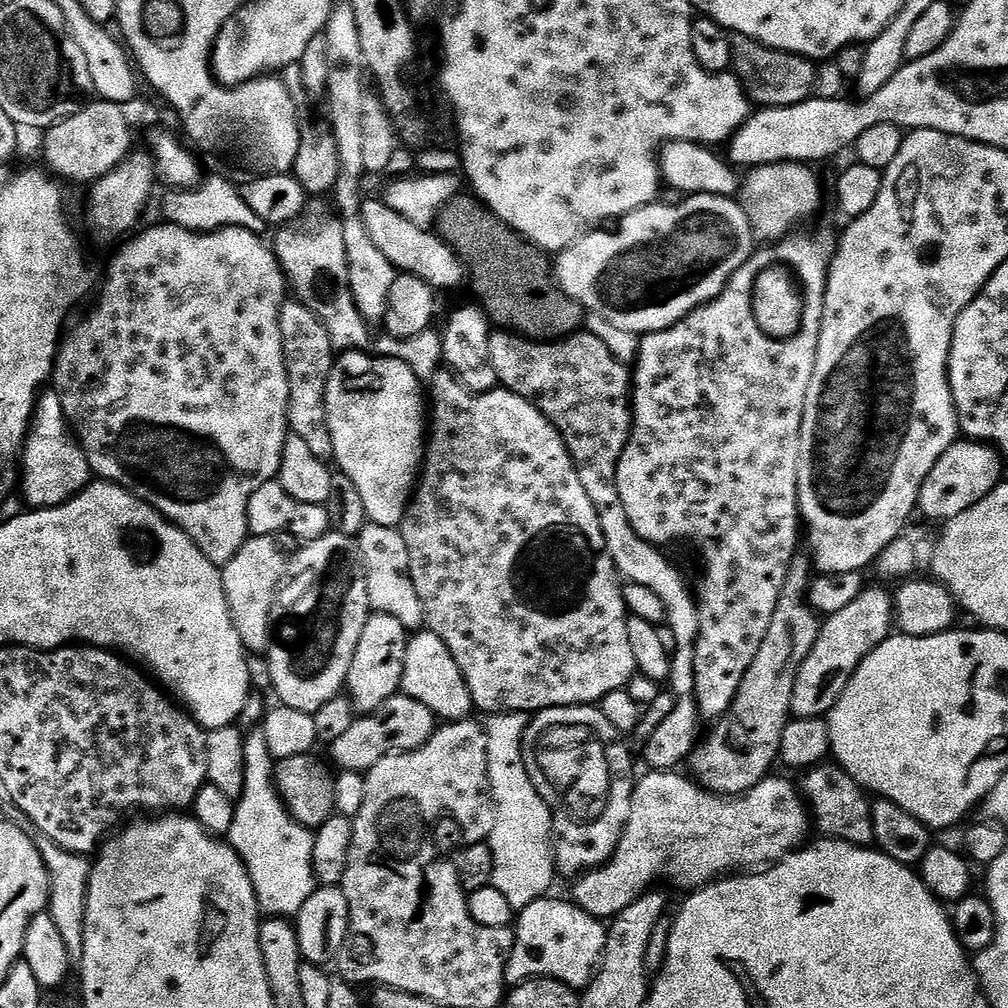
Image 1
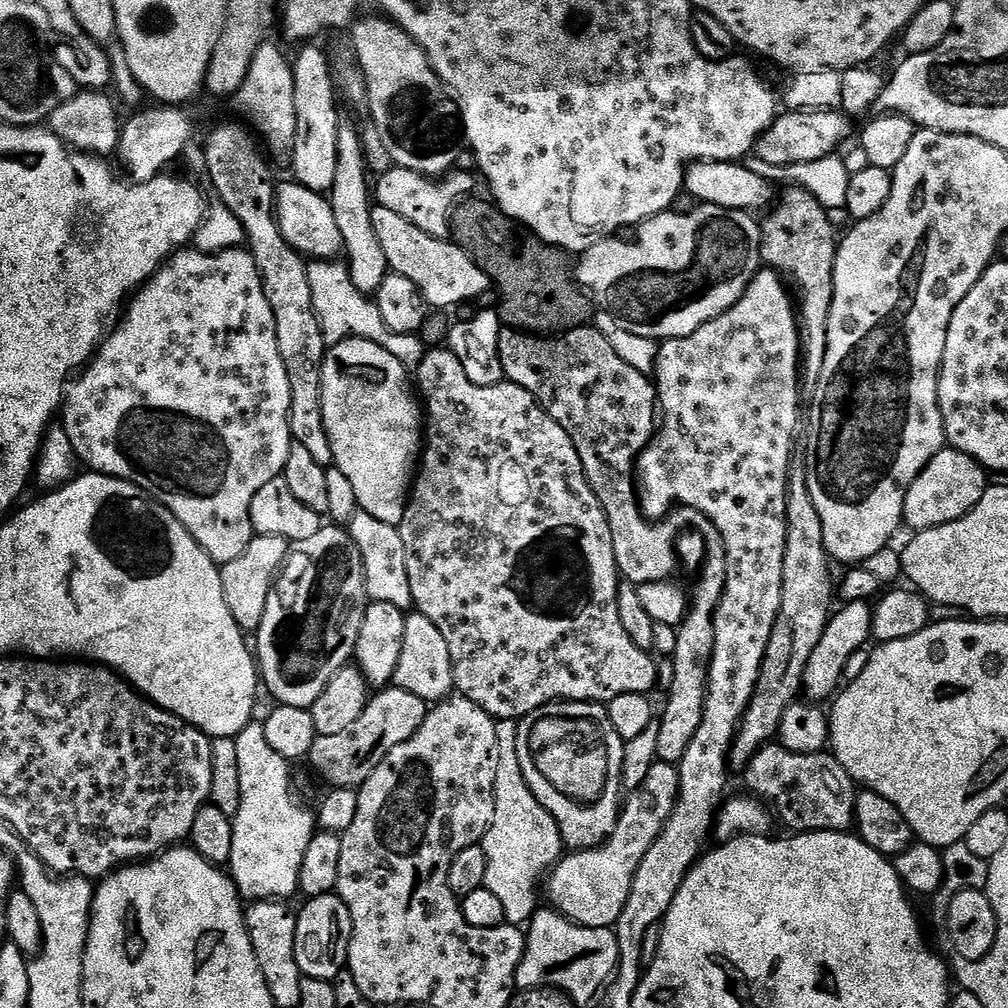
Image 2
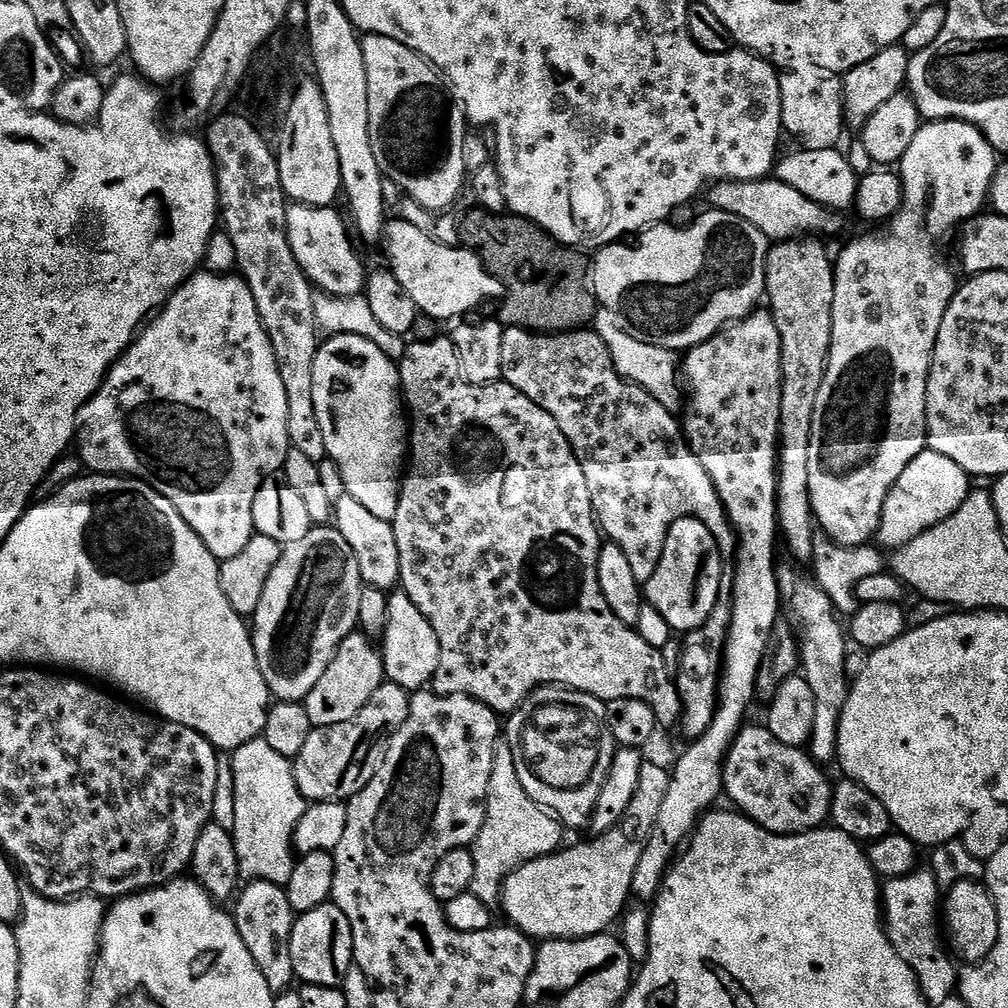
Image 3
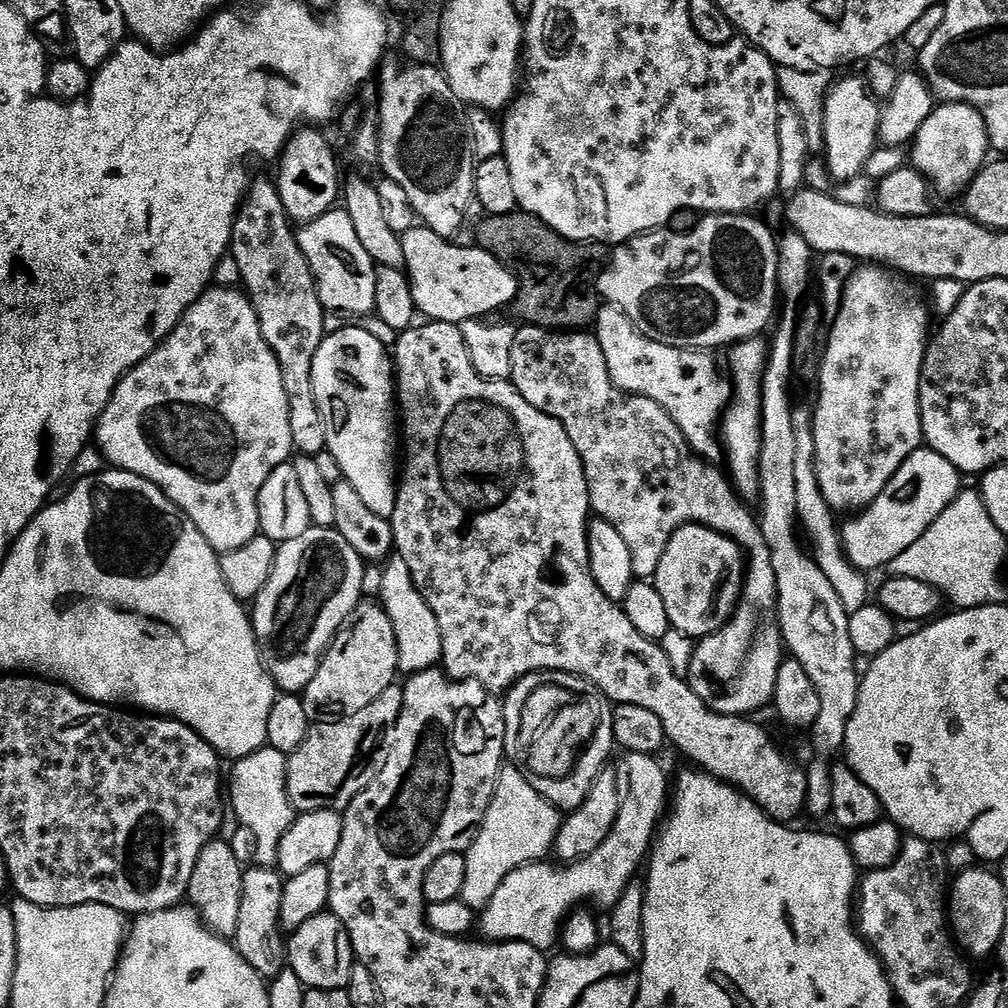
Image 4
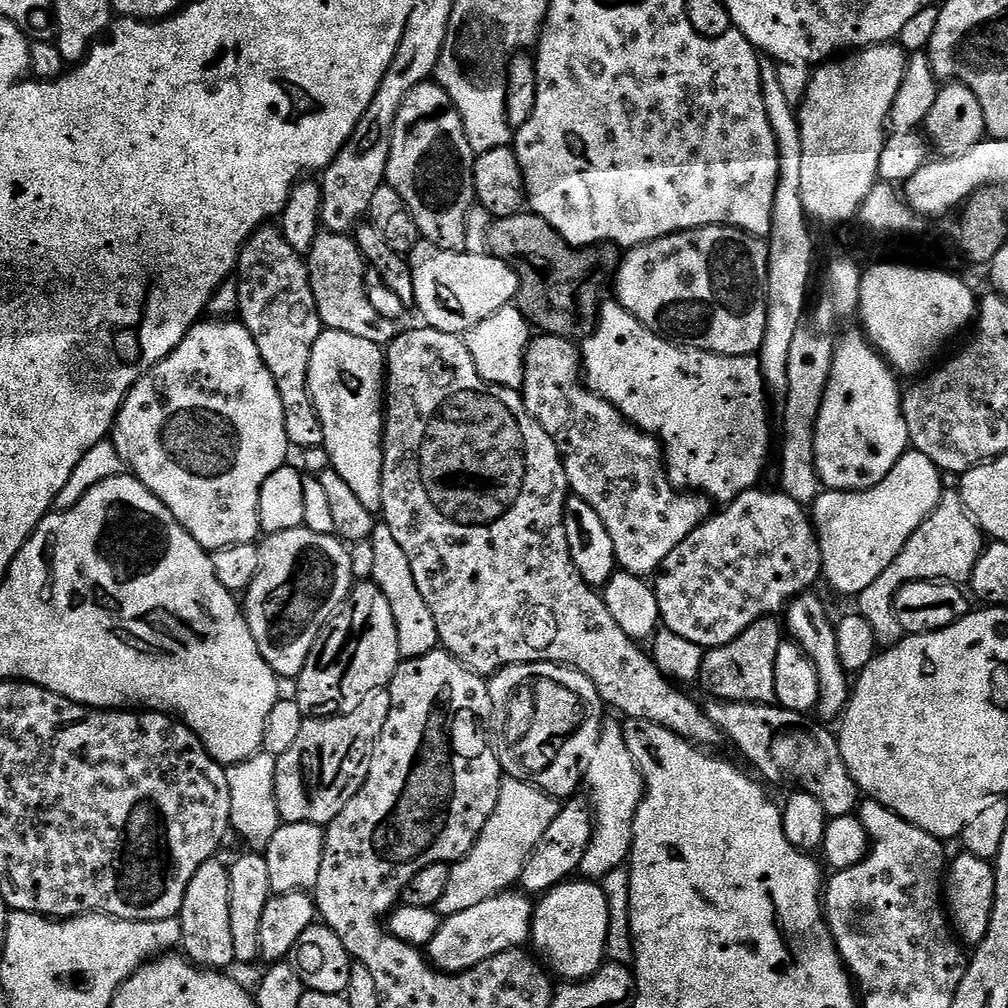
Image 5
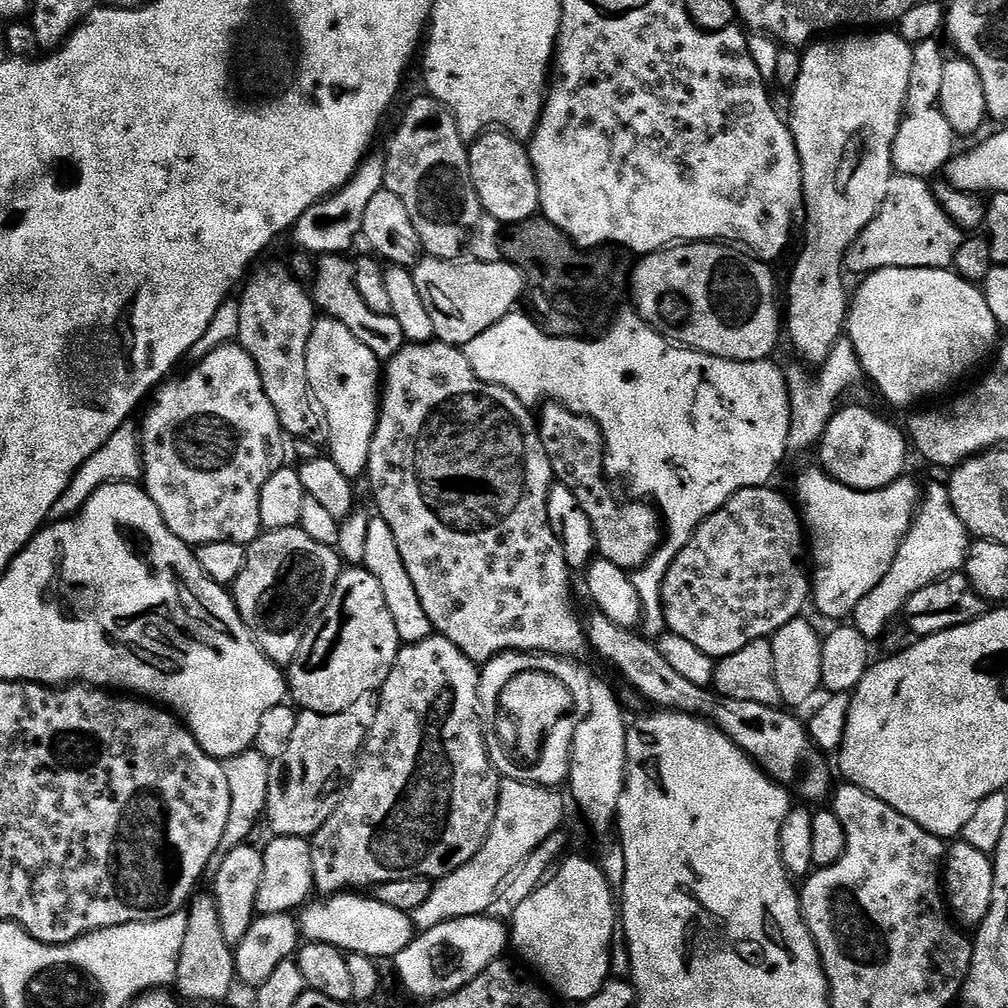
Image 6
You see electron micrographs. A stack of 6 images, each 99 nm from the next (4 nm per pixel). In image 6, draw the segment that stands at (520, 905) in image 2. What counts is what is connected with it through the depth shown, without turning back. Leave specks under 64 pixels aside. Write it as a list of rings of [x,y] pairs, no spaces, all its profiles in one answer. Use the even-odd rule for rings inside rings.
[[[507,778],[500,781],[500,801],[498,810],[494,814],[494,822],[490,826],[490,834],[486,842],[480,847],[480,852],[466,862],[466,866],[458,866],[450,874],[439,877],[430,890],[430,898],[418,906],[418,910],[411,912],[412,923],[417,929],[433,928],[442,922],[450,922],[458,918],[482,916],[487,913],[489,906],[509,880],[520,870],[520,865],[530,857],[530,854],[556,832],[561,831],[560,823],[564,820],[564,800],[559,796],[559,791],[544,788],[540,784],[527,784],[521,780]]]

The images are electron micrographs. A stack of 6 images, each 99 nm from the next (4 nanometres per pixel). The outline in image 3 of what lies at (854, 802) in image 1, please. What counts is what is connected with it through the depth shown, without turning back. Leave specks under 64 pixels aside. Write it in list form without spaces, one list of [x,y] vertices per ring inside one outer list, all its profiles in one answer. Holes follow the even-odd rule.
[[[766,726],[741,728],[732,748],[724,759],[724,791],[725,797],[733,800],[735,807],[749,820],[762,826],[767,832],[776,836],[801,836],[804,832],[814,832],[829,823],[832,814],[832,798],[834,780],[827,776],[825,769],[804,748],[786,746],[786,742],[778,742],[774,734]]]

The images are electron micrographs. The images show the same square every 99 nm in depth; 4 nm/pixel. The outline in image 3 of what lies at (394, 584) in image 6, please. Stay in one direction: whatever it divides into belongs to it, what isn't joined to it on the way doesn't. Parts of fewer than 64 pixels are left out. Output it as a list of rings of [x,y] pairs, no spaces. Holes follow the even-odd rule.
[[[402,590],[393,591],[388,597],[388,626],[382,637],[382,655],[385,677],[410,694],[427,689],[438,670],[438,634],[434,634],[434,626],[426,622],[422,610]]]

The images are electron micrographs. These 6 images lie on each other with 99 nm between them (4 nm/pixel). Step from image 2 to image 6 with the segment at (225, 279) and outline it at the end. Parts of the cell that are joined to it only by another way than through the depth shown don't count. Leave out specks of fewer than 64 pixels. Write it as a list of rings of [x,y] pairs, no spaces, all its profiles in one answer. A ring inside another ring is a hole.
[[[239,343],[222,345],[200,361],[193,363],[188,369],[190,369],[188,376],[182,377],[181,380],[172,378],[161,384],[147,405],[149,408],[148,413],[144,416],[144,429],[141,427],[138,432],[140,450],[144,458],[142,484],[148,497],[154,502],[154,506],[158,506],[169,530],[190,546],[199,546],[210,542],[238,542],[247,546],[262,534],[260,523],[262,486],[266,486],[266,482],[270,482],[270,478],[279,468],[285,467],[284,440],[286,441],[286,433],[284,427],[278,422],[278,414],[274,414],[274,406],[270,406],[270,398],[266,398],[266,394],[262,390],[262,378],[258,374],[258,366],[254,362],[254,358],[250,358],[250,354],[245,348],[241,348]]]

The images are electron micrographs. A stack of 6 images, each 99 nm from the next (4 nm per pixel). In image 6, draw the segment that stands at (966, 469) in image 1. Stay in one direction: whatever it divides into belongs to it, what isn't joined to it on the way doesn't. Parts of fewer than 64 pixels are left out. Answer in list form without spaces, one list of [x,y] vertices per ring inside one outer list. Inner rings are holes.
[[[823,467],[808,468],[796,480],[795,503],[802,517],[802,523],[806,529],[806,540],[809,545],[816,544],[816,564],[814,560],[814,571],[811,573],[812,582],[811,603],[824,616],[840,622],[843,618],[851,617],[852,612],[886,578],[886,570],[896,557],[896,551],[900,543],[904,541],[908,527],[912,525],[913,519],[918,511],[918,505],[922,499],[921,489],[916,489],[916,484],[909,478],[901,478],[894,481],[890,486],[879,488],[877,492],[859,492],[848,488],[844,484],[833,480],[827,475]]]

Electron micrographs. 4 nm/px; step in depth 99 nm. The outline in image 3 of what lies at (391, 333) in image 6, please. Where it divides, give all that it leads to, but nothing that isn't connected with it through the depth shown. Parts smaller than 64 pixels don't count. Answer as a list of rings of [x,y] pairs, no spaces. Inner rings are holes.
[[[289,203],[286,226],[290,238],[290,250],[302,266],[309,280],[321,293],[332,296],[358,296],[366,288],[364,260],[352,245],[352,236],[335,207],[320,207]]]

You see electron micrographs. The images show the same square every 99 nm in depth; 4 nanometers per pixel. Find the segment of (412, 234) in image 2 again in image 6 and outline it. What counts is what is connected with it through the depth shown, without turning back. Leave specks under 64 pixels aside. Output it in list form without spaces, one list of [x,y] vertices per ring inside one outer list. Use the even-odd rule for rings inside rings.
[[[424,258],[412,272],[418,294],[422,294],[422,302],[434,322],[436,340],[457,346],[468,344],[470,338],[478,338],[482,330],[490,330],[490,326],[497,324],[519,305],[516,303],[520,295],[526,292],[523,272],[510,263],[483,264],[473,259],[469,259],[468,264],[460,263],[456,260]]]

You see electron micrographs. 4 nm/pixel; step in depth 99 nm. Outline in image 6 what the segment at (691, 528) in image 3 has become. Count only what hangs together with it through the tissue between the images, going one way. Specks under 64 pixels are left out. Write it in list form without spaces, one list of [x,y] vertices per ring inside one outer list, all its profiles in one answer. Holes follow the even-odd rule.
[[[772,486],[738,490],[732,498],[726,501],[710,518],[698,525],[693,532],[690,542],[676,555],[662,586],[662,602],[664,603],[664,622],[667,631],[687,638],[693,646],[698,646],[702,654],[710,654],[714,658],[738,654],[742,646],[750,646],[755,640],[769,639],[775,632],[782,630],[786,622],[797,619],[804,607],[809,607],[812,595],[812,582],[810,579],[810,564],[804,561],[804,548],[806,549],[806,529],[797,505],[788,500],[780,492],[775,492]]]

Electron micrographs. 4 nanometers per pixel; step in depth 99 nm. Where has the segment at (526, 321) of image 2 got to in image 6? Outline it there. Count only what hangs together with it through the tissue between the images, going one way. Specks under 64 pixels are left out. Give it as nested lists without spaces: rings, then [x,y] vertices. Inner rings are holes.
[[[533,218],[517,223],[512,232],[503,237],[502,256],[507,263],[514,265],[524,274],[527,287],[532,292],[532,304],[536,307],[535,315],[545,332],[550,336],[561,338],[584,338],[600,324],[604,311],[619,298],[625,295],[630,284],[630,273],[634,267],[629,253],[624,250],[584,250],[568,239],[567,234],[558,230],[550,221]]]

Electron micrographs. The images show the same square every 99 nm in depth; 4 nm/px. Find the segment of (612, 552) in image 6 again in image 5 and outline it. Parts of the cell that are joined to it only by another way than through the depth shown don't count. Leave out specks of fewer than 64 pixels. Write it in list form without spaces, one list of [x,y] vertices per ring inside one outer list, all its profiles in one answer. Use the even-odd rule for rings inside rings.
[[[540,334],[529,339],[524,355],[524,387],[522,395],[526,410],[554,438],[560,448],[560,459],[568,472],[569,489],[595,510],[614,542],[616,563],[623,571],[643,577],[644,560],[655,561],[674,550],[678,538],[703,524],[713,515],[714,504],[703,494],[685,494],[670,482],[666,453],[657,437],[643,432],[627,420],[609,400],[587,387],[582,379],[582,352],[577,341],[564,336]]]

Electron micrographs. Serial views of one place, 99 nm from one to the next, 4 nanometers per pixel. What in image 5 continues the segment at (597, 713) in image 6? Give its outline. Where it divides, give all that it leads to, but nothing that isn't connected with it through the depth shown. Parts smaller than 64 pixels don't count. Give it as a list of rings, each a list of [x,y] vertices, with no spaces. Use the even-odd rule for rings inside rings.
[[[605,719],[598,742],[586,761],[583,783],[592,791],[595,832],[584,854],[582,872],[587,879],[600,882],[612,870],[622,867],[632,855],[632,831],[636,811],[644,800],[644,776],[626,746],[624,724],[619,719]]]

